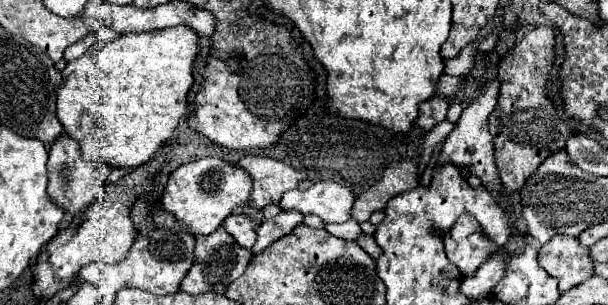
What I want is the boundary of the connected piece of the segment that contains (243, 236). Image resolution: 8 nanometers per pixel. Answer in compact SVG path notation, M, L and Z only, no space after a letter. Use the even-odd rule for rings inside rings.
M233 214L233 216L229 216L229 220L225 220L223 226L229 230L231 236L235 236L235 240L243 248L253 248L255 240L257 240L257 232L253 228L253 222L245 214Z

